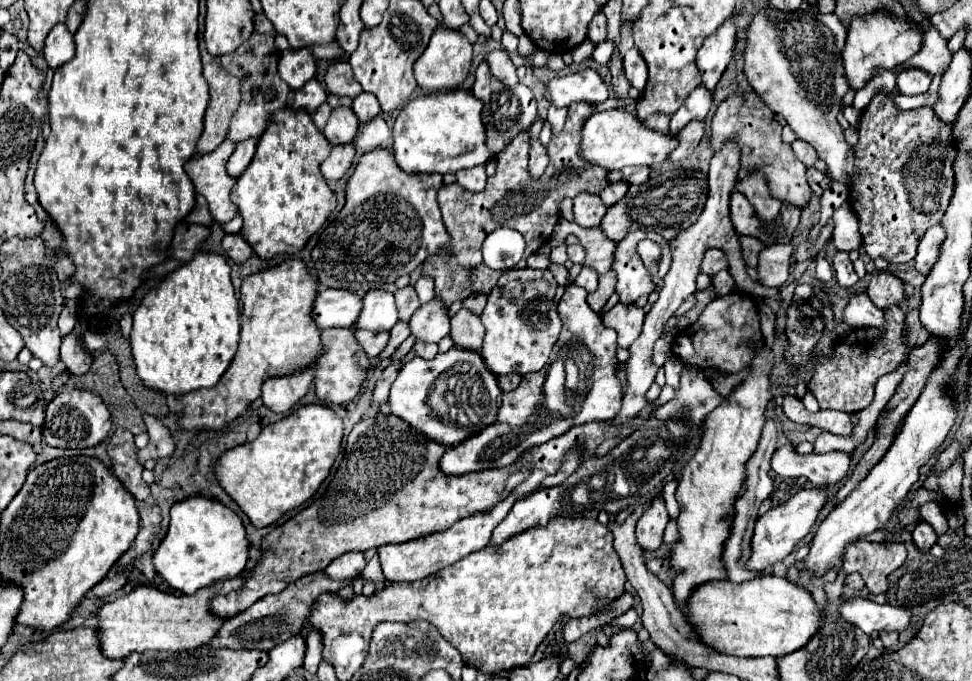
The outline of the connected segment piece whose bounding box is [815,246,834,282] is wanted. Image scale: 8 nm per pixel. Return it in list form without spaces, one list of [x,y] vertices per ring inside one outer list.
[[[825,246],[822,248],[821,252],[817,255],[817,265],[815,277],[821,282],[828,282],[834,277],[834,272],[832,266],[824,258]]]

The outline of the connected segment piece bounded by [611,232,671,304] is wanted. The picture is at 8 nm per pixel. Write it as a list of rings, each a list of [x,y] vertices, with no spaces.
[[[631,232],[621,242],[617,242],[617,250],[615,250],[611,268],[617,274],[615,292],[619,294],[619,302],[623,302],[623,304],[633,304],[639,296],[647,296],[655,290],[655,282],[653,282],[649,270],[645,268],[641,256],[635,250],[635,244],[643,238],[651,238],[661,246],[661,260],[659,260],[657,276],[663,278],[671,264],[667,242],[657,232]]]

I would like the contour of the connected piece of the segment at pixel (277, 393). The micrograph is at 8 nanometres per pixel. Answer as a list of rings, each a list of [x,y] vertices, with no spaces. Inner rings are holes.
[[[313,368],[297,370],[289,376],[275,376],[263,384],[263,404],[275,412],[287,412],[293,408],[309,390],[313,382]]]

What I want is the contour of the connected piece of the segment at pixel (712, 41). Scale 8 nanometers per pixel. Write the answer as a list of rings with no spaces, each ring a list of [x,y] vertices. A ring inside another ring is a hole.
[[[729,18],[725,20],[725,24],[721,24],[721,28],[709,36],[703,46],[697,52],[697,68],[701,74],[701,84],[705,84],[705,88],[713,90],[723,74],[723,70],[727,68],[731,56],[733,56],[733,46],[735,46],[735,20]]]

